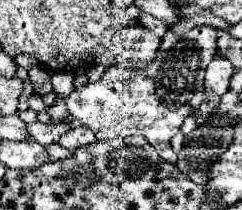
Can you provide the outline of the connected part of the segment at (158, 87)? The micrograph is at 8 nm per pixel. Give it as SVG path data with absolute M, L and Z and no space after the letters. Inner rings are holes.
M195 26L187 34L165 32L157 56L147 68L123 70L121 66L111 66L99 82L75 88L65 98L65 106L69 114L91 128L99 140L141 134L163 160L175 164L177 154L171 148L171 138L181 128L185 116L197 112L205 98L203 78L215 58L215 42L217 30L213 26Z

